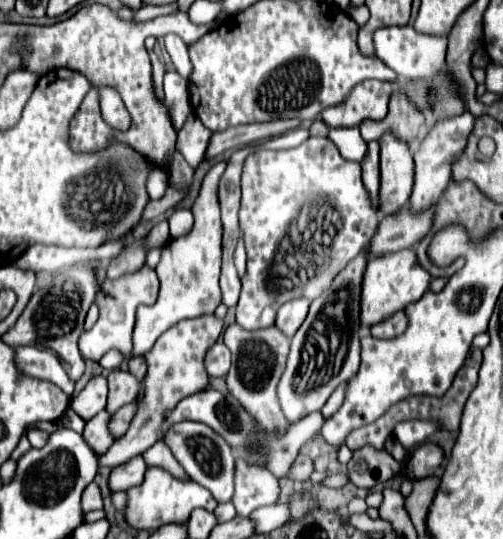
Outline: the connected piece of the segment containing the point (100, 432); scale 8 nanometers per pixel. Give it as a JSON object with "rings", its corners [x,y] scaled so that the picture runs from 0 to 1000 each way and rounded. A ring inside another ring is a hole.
{"rings":[[[203,761],[199,768],[191,768],[183,779],[171,783],[171,794],[167,794],[167,816],[175,816],[179,831],[191,839],[191,842],[207,842],[219,824],[227,820],[227,809],[223,801],[215,801],[215,779],[219,779],[219,768],[211,761]]]}

